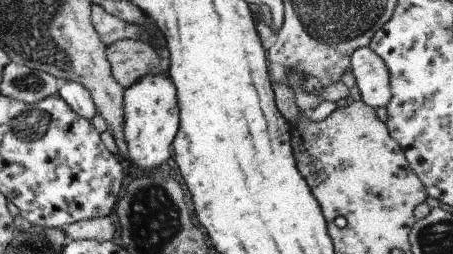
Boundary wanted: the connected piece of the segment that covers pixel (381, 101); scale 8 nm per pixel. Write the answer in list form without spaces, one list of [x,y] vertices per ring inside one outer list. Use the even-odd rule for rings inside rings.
[[[367,46],[353,52],[350,65],[362,102],[375,110],[386,108],[392,98],[392,85],[385,62]]]

